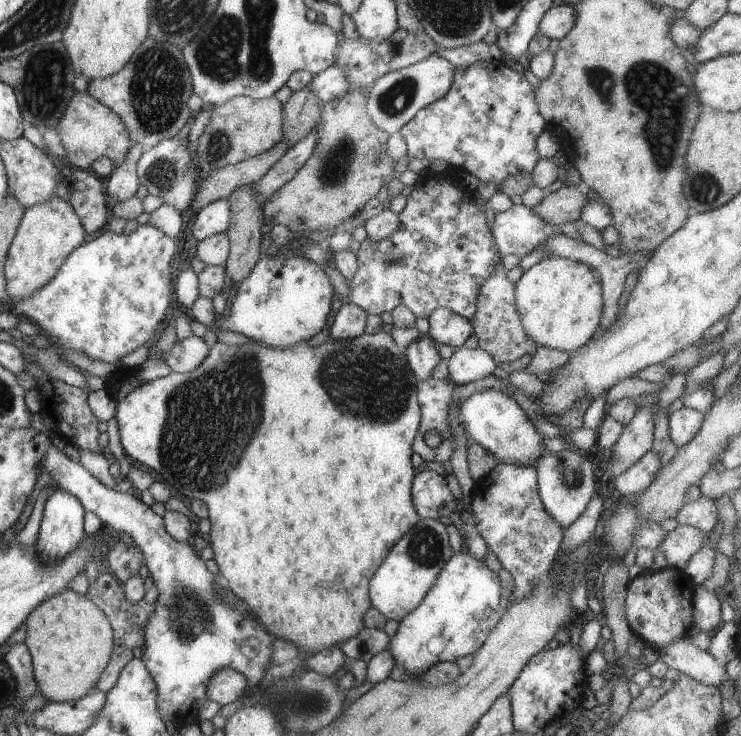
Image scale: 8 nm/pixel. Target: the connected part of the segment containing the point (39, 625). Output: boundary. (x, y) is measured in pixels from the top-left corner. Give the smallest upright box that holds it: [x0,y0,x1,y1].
[24,588,113,703]

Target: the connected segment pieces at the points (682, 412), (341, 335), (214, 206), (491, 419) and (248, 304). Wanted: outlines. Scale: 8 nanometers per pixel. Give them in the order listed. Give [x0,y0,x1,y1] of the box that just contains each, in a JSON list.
[[668,407,703,447],[328,303,366,341],[191,199,230,241],[458,390,545,467],[216,254,335,349]]

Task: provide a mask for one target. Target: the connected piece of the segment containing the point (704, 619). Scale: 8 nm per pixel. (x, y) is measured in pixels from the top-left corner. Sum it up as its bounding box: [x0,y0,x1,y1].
[691,585,722,635]

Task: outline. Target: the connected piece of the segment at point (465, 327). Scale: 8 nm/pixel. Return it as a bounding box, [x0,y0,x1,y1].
[428,307,472,348]

